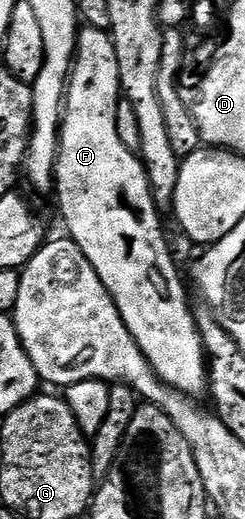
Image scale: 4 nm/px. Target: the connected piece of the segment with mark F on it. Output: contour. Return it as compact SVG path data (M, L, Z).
M84 26L79 33L79 40L75 45L75 59L71 62L71 73L67 80L67 94L63 104L63 118L59 124L59 156L55 159L55 181L53 184L54 194L59 194L59 211L63 214L63 223L67 226L66 234L79 246L81 253L93 265L97 277L105 285L107 292L113 297L117 309L121 313L121 321L129 329L133 341L141 349L143 356L149 361L149 365L154 369L156 377L166 385L173 387L180 395L196 397L208 390L207 381L207 356L203 350L203 342L199 337L199 326L195 324L195 316L191 305L187 305L187 291L183 288L183 279L179 276L179 267L175 264L175 259L171 256L171 251L167 248L167 239L163 236L163 231L159 228L159 218L161 212L155 205L155 198L151 196L151 186L147 180L147 170L143 168L143 161L136 152L125 149L121 137L117 134L117 105L121 98L119 90L119 74L117 73L117 53L115 52L115 42L110 34L96 27Z

